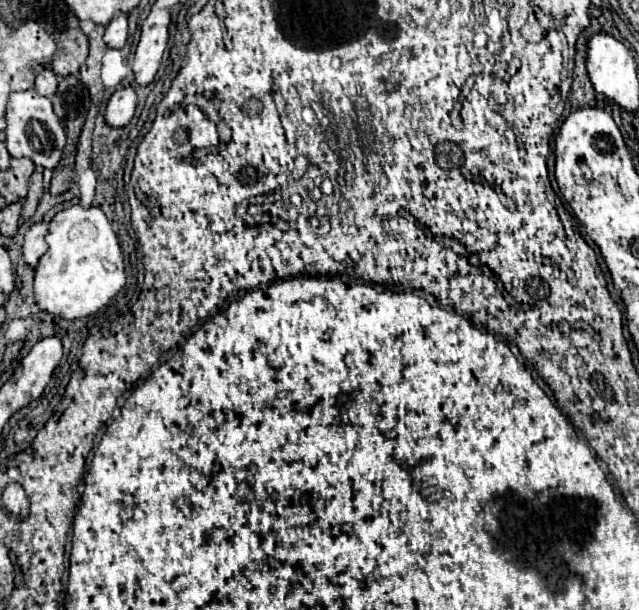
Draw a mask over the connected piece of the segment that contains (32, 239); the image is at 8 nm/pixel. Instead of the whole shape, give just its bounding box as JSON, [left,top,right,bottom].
[23,222,49,266]

